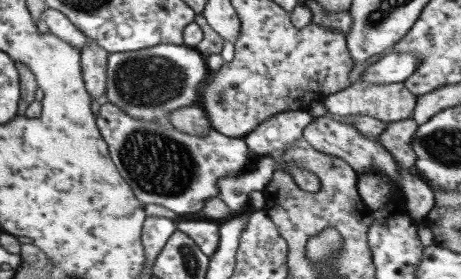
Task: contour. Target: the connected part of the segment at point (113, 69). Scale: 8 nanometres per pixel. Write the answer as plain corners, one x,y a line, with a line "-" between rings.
194,21
183,30
183,45
158,44
133,52
107,55
105,101
118,106
126,115
143,121
167,124
167,115
187,105
198,105
200,87
208,74
203,55
194,46
202,39

